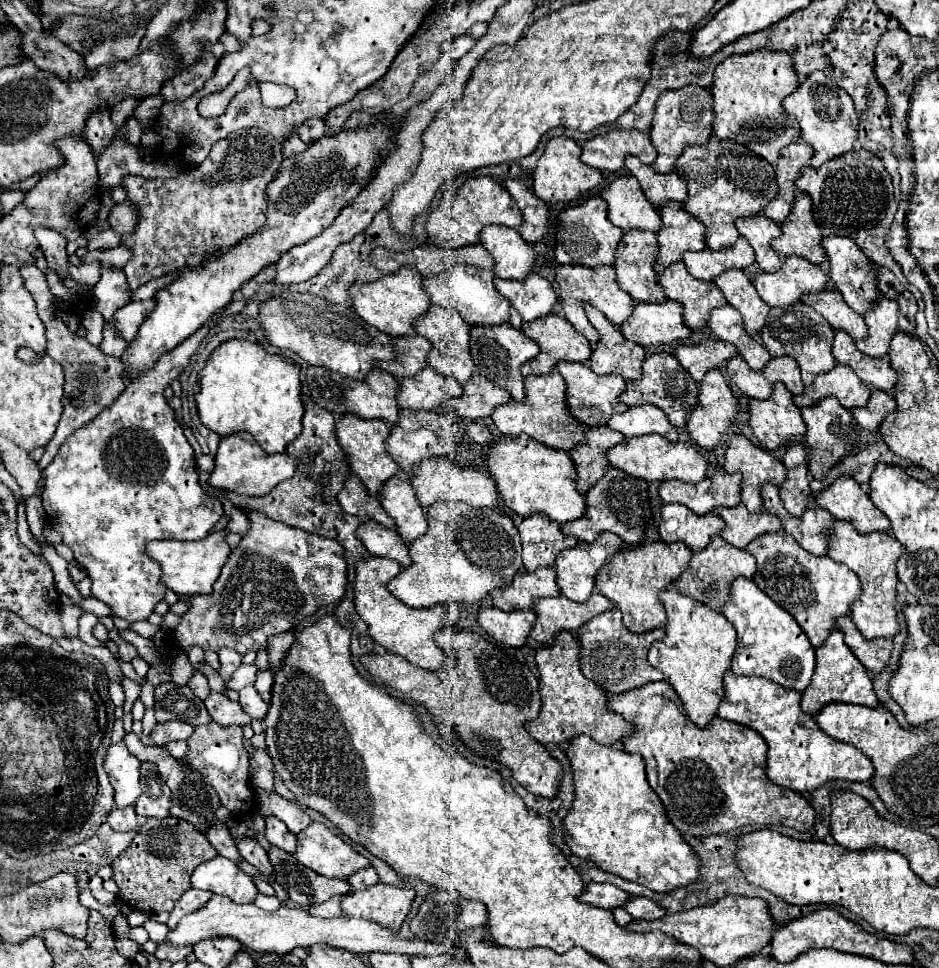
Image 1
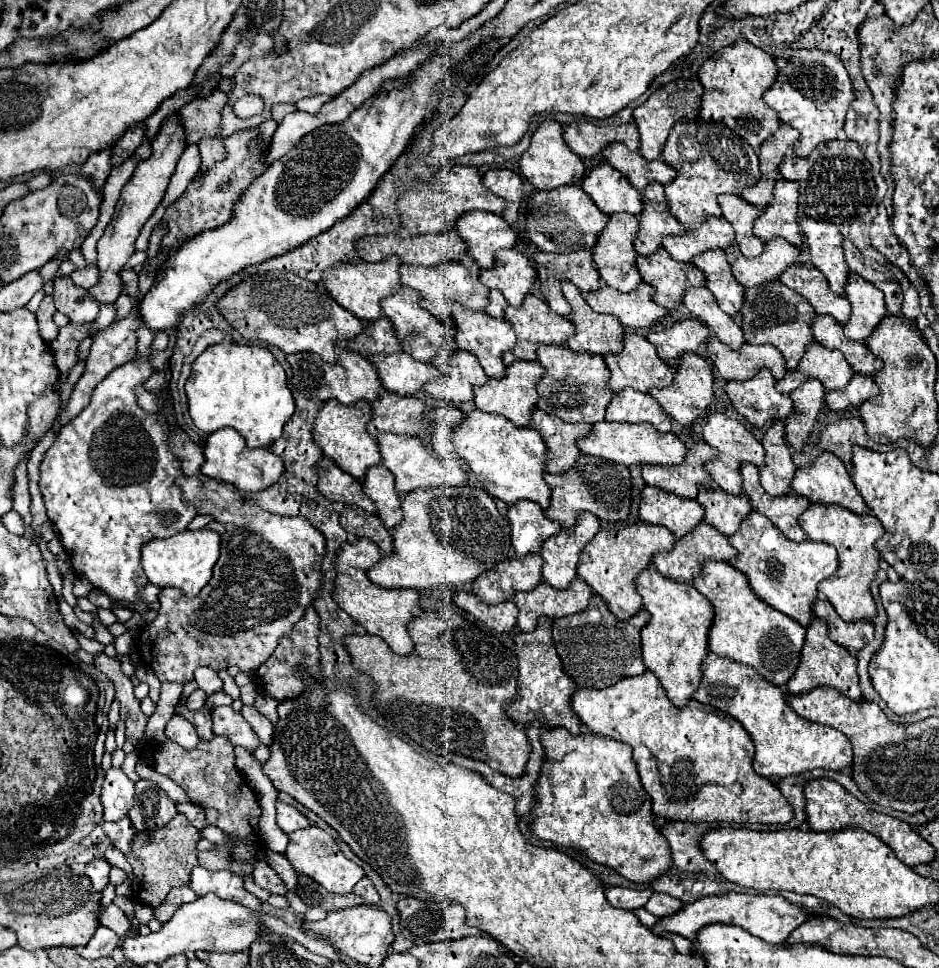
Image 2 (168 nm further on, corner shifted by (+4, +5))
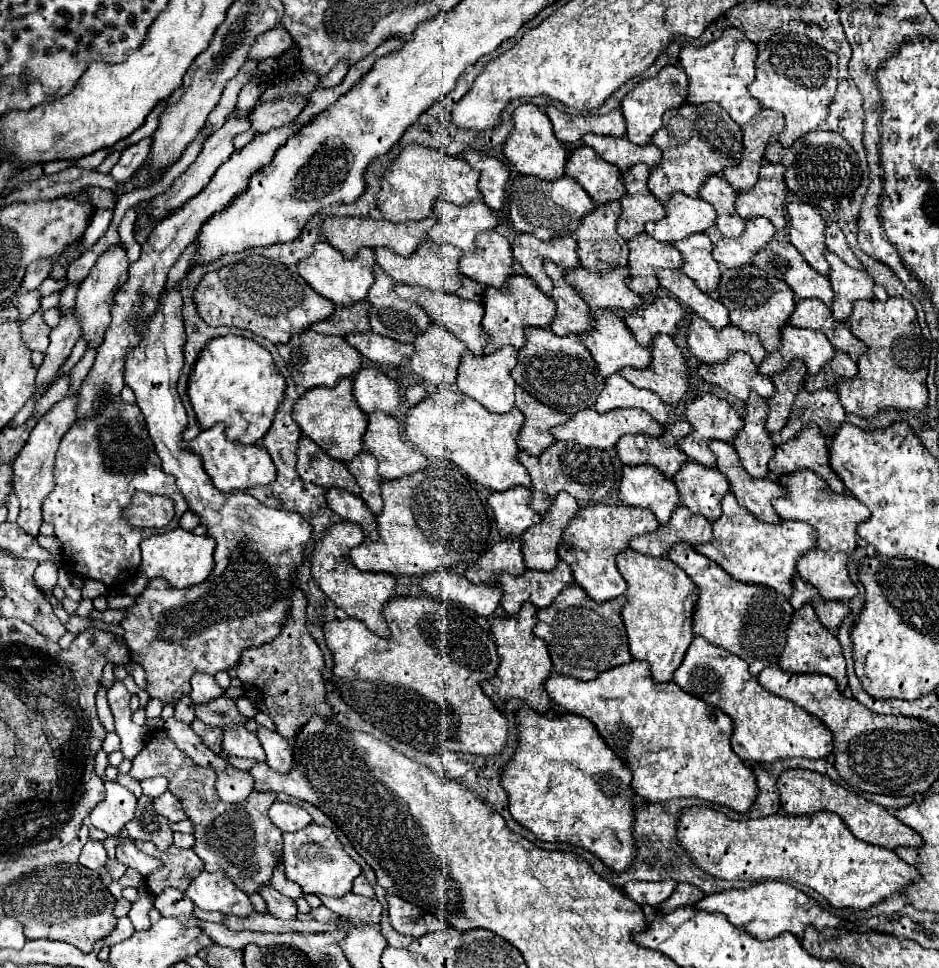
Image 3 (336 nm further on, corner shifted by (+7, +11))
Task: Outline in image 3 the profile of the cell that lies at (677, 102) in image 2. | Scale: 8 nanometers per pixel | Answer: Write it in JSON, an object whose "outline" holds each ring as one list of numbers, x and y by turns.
{"outline":[[664,66,656,78,642,80,622,98,622,116,626,120,626,138,634,144,648,144,652,134,662,126,662,114,686,102,688,78,680,66]]}

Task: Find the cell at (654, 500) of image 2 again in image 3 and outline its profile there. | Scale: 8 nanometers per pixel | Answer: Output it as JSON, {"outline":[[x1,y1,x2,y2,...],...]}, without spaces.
{"outline":[[652,464,624,466,618,498,628,506,652,510,660,524,668,524,672,510,680,506,680,498,672,480,662,476]]}

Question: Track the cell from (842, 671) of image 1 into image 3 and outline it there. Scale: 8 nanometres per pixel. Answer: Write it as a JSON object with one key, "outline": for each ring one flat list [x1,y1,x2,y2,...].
{"outline":[[804,604,804,608,796,610,788,628,788,640,786,640,786,648,780,656,780,668,788,670,788,672,820,672,826,674,830,678,836,680,838,690,844,692,848,686,846,680,846,664,844,664,844,656,842,656,842,648,836,640,834,634,830,634,818,620,814,608,810,604]]}

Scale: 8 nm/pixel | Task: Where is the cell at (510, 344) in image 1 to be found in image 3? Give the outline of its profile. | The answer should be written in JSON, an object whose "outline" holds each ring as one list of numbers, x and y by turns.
{"outline":[[396,284,396,294,404,300,416,302,434,322,442,324,444,328,448,328,458,340,462,340,468,350,476,356,480,356,484,352,484,346,488,344,488,336,482,332,482,316,484,316,484,308,480,302,472,302,472,300,464,300,458,298,456,294,448,294,444,290,426,290,422,286,412,286,412,284]]}

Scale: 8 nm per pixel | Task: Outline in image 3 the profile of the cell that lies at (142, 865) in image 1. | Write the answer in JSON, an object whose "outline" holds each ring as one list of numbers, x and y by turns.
{"outline":[[134,842,134,844,140,852,150,854,164,862,164,868,160,872,146,878,146,884,154,894,160,894,168,886,186,892,190,882,204,870,204,864,192,850,180,850,172,846,168,852,156,852,156,846,152,842]]}

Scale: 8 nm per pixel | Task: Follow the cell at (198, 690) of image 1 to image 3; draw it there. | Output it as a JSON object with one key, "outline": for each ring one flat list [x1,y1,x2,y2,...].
{"outline":[[184,696,184,700,180,700,180,704,176,704,174,718,184,722,184,724,192,724,192,720,194,720,194,704,192,704,190,696]]}

